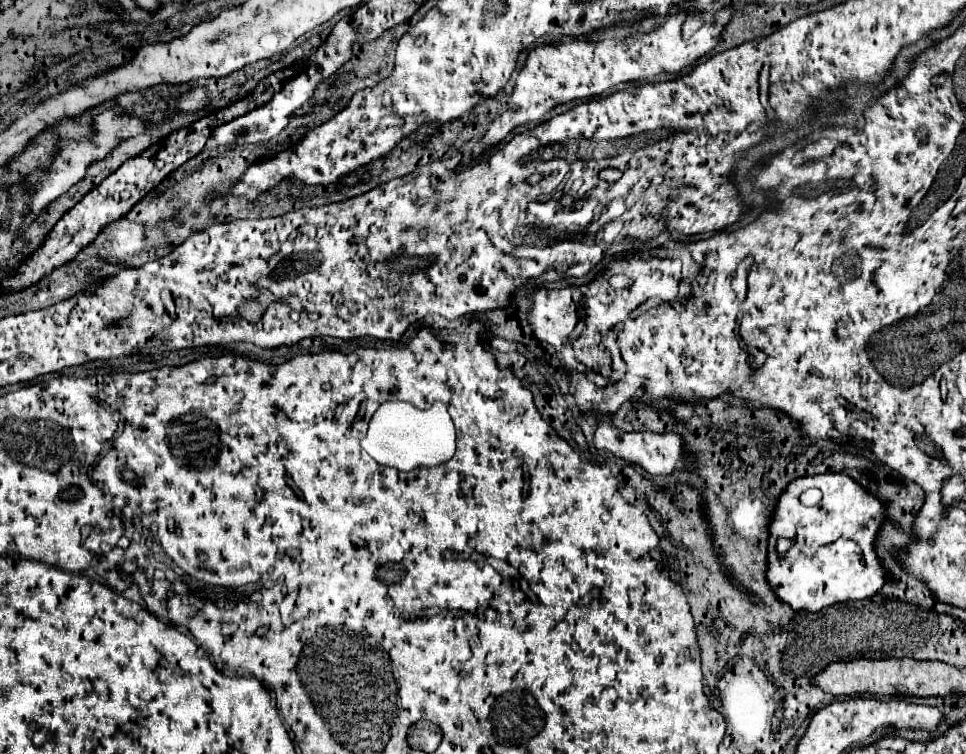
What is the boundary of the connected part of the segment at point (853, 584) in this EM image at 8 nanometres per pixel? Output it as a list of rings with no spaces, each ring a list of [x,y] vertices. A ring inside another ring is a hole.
[[[825,473],[791,481],[777,499],[769,523],[769,537],[773,543],[783,535],[795,539],[793,549],[781,563],[773,551],[769,553],[767,579],[777,599],[787,603],[793,611],[803,609],[817,613],[835,603],[873,597],[887,583],[887,573],[873,551],[875,535],[883,525],[883,519],[885,509],[879,499],[843,473]],[[811,487],[821,491],[821,499],[817,505],[807,507],[801,503],[801,493]],[[861,559],[865,561],[865,567],[861,565]]]

